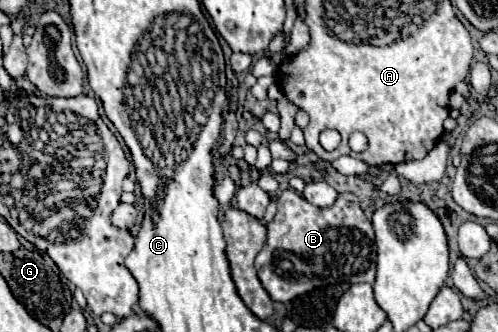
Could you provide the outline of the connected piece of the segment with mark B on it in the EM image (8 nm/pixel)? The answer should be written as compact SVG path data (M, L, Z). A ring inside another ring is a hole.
M290 189L282 195L278 195L278 213L276 213L274 221L276 223L266 225L268 239L256 257L258 277L274 301L288 303L294 297L308 293L312 287L324 287L324 285L336 285L336 283L374 283L374 277L376 277L374 231L372 231L370 219L366 219L364 211L360 209L360 201L356 195L342 193L338 197L338 201L334 203L334 207L320 209ZM294 257L296 257L296 261L300 261L302 271L296 271Z

